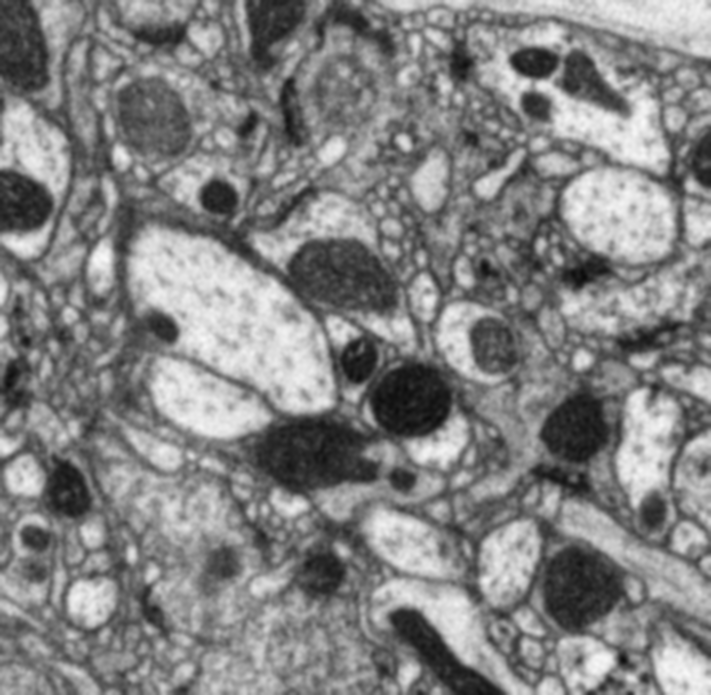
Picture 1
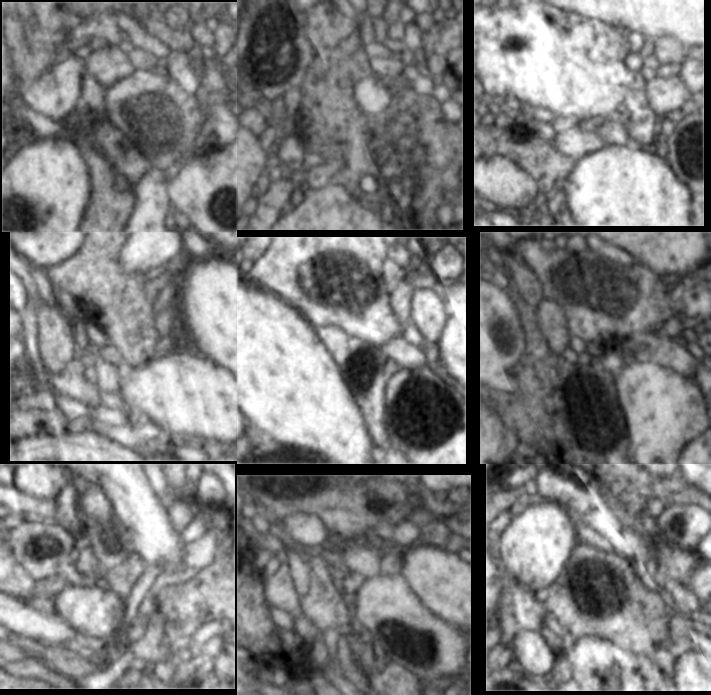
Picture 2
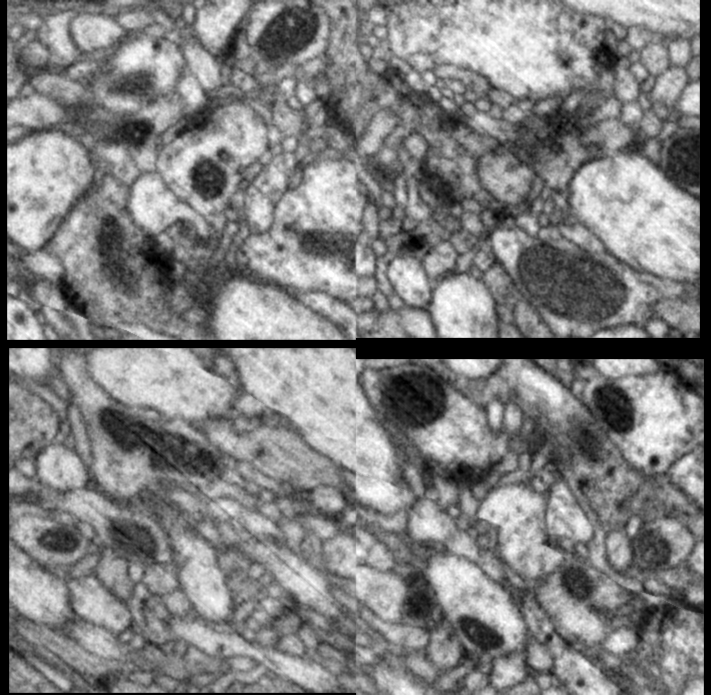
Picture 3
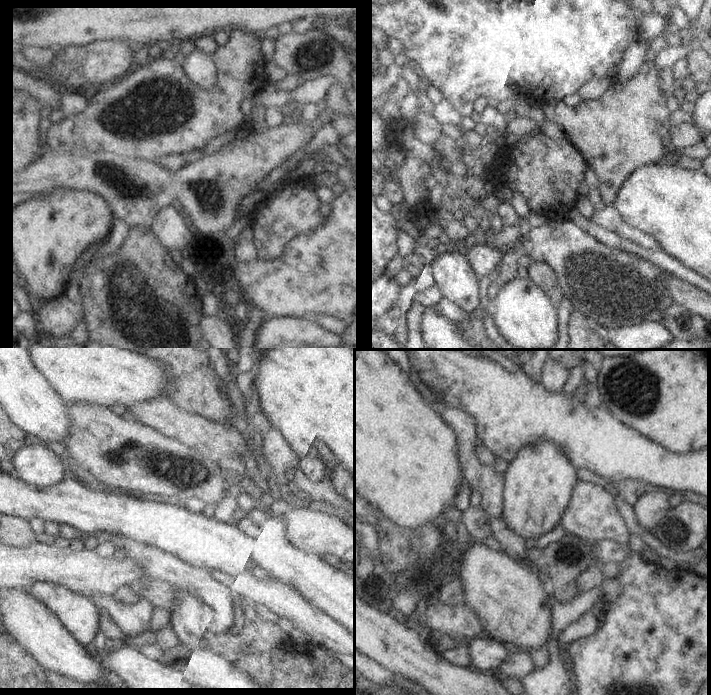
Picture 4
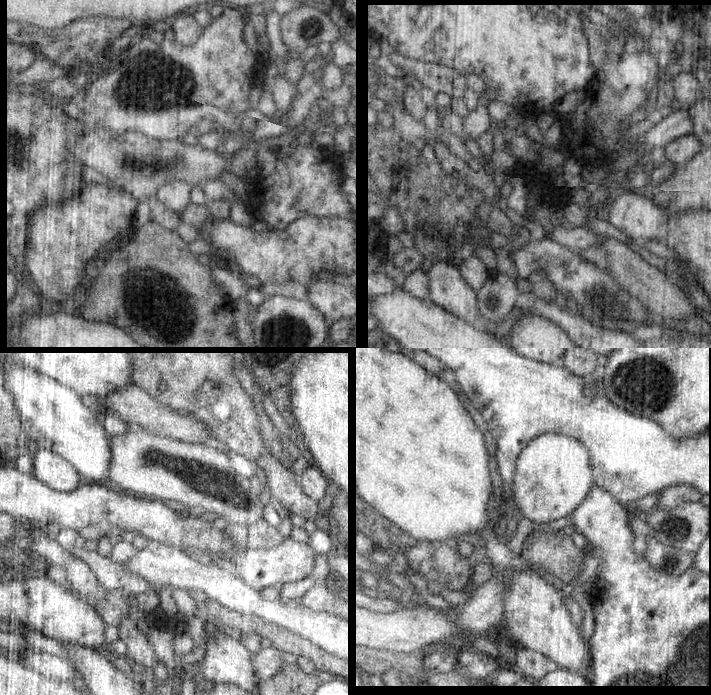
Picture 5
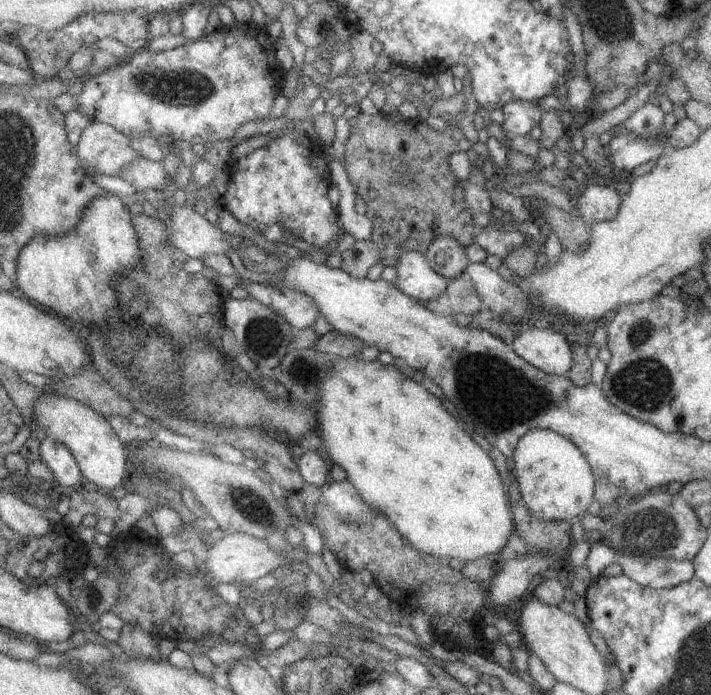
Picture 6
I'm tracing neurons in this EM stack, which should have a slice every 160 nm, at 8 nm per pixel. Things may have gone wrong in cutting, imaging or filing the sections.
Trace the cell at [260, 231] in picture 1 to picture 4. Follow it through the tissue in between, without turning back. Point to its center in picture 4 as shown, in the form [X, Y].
[326, 271]

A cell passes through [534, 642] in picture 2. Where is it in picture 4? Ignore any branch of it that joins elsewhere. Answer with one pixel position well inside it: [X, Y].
[486, 655]

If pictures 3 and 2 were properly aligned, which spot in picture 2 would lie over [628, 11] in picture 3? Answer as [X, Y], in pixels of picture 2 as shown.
[636, 8]

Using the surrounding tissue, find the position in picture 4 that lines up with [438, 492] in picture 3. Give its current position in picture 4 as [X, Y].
[459, 478]

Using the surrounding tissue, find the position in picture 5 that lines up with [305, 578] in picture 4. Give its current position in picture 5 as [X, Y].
[303, 604]

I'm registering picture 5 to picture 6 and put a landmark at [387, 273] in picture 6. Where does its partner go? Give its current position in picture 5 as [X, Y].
[408, 279]

